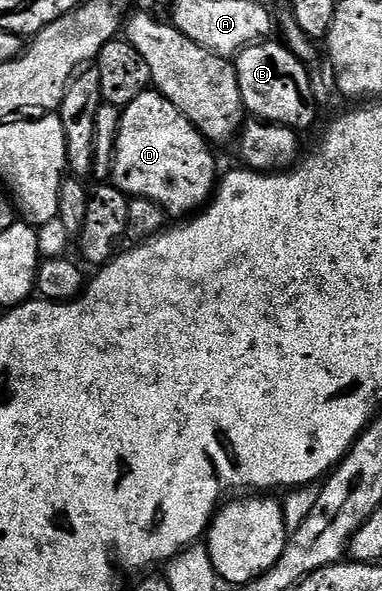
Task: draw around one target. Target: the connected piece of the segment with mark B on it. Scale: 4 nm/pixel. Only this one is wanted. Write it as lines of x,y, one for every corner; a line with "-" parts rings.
273,42
250,43
236,56
235,66
245,110
266,123
282,123
294,129
309,127
317,119
317,99
309,80
310,68
295,58
284,42

